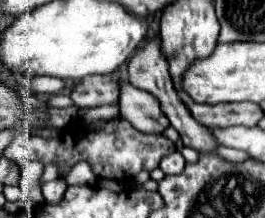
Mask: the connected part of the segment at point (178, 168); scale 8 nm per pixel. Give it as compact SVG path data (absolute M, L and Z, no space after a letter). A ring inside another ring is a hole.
M173 152L161 160L161 170L165 174L181 174L185 168L185 158L179 152Z

